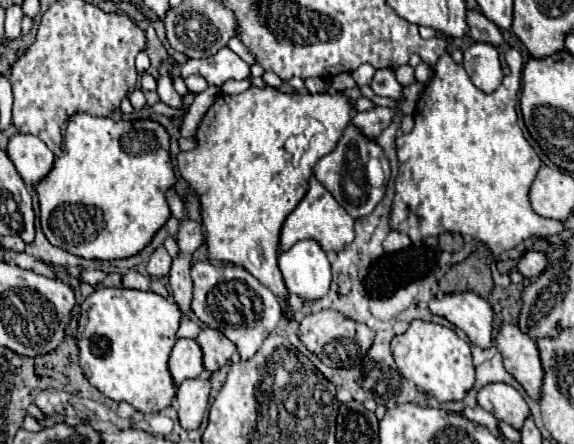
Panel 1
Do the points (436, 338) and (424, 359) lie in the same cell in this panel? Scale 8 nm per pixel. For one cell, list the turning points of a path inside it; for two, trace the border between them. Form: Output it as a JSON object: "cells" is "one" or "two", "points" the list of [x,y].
{"cells":"one","points":[[434,350]]}

